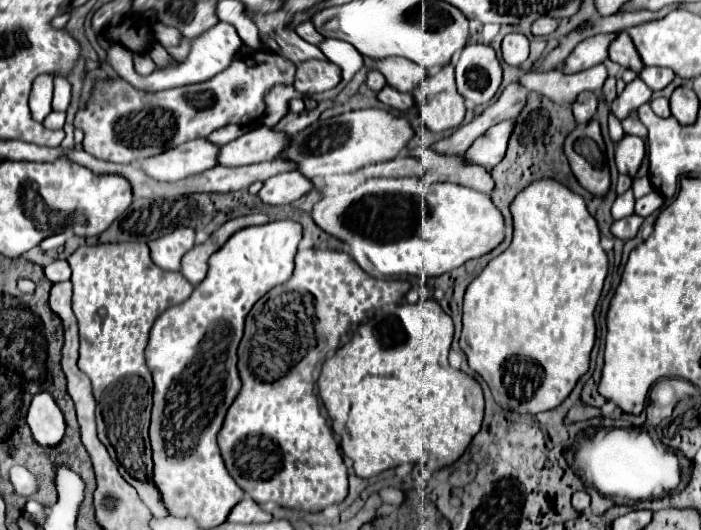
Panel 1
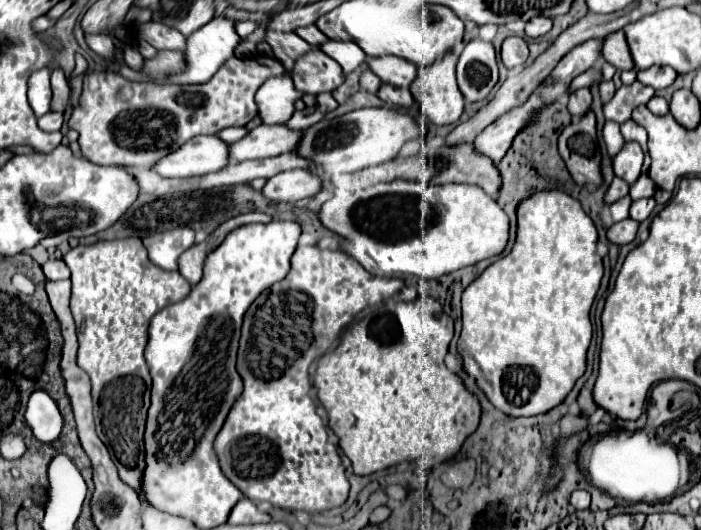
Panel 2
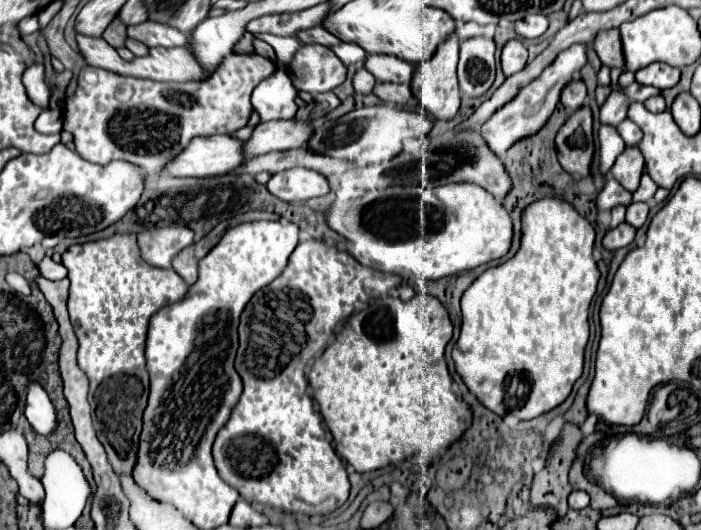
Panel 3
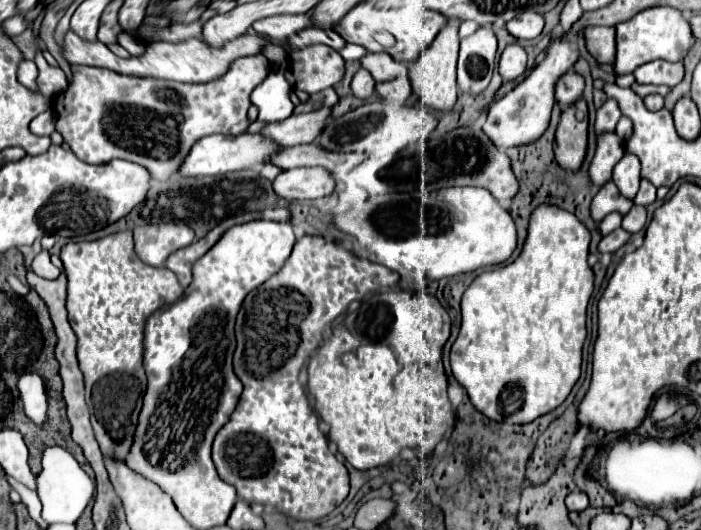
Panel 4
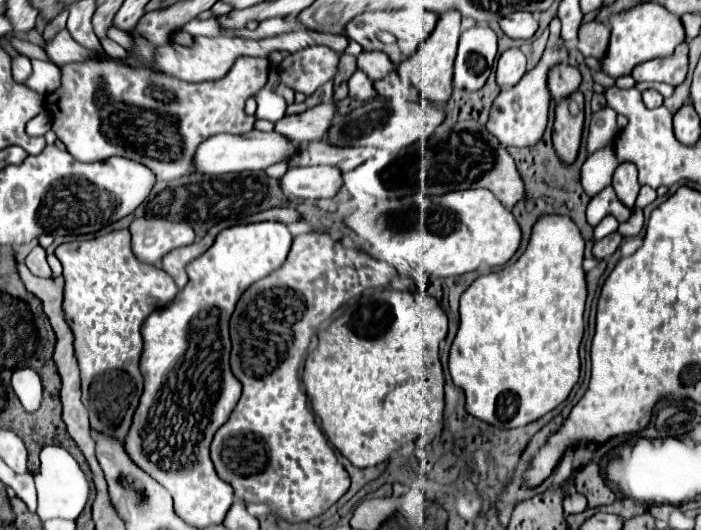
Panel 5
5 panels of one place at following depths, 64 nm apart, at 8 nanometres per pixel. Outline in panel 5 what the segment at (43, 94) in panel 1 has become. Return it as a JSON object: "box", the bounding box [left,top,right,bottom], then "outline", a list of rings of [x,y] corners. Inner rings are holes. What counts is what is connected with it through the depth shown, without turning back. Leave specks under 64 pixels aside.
{"box":[12,56,32,82],"outline":[[[18,56],[18,58],[14,58],[14,62],[12,62],[12,74],[14,74],[14,80],[16,80],[16,82],[28,80],[30,74],[32,74],[30,58],[28,58],[28,56]]]}

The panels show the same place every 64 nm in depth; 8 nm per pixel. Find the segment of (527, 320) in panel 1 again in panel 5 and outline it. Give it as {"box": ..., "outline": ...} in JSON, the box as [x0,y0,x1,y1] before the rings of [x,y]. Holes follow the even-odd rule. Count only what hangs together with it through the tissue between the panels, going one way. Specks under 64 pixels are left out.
{"box":[448,214,588,428],"outline":[[[544,214],[536,220],[532,234],[530,234],[530,242],[528,248],[524,250],[524,254],[518,258],[518,262],[514,262],[514,266],[504,266],[498,272],[492,274],[484,274],[480,278],[476,278],[468,290],[462,294],[460,298],[460,328],[458,334],[452,342],[450,348],[450,362],[448,362],[448,370],[450,376],[454,380],[454,384],[458,388],[464,390],[466,394],[466,410],[468,414],[494,424],[496,428],[516,428],[516,426],[526,426],[528,422],[538,420],[540,416],[548,414],[550,410],[554,410],[558,404],[562,404],[570,390],[574,388],[574,384],[580,378],[580,356],[578,356],[578,348],[584,336],[584,306],[586,306],[586,296],[588,296],[588,286],[586,286],[586,272],[582,268],[582,260],[584,260],[584,238],[580,234],[580,228],[576,226],[576,222],[568,220],[568,216],[560,216],[560,214]]]}

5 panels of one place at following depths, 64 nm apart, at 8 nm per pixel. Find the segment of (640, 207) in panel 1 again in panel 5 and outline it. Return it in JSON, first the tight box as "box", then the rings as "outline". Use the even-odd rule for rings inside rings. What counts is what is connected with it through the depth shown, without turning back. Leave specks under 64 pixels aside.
{"box":[618,208,644,236],"outline":[[[634,208],[630,218],[620,224],[618,232],[622,232],[622,236],[636,236],[636,234],[640,234],[642,226],[644,226],[644,214],[640,208]]]}

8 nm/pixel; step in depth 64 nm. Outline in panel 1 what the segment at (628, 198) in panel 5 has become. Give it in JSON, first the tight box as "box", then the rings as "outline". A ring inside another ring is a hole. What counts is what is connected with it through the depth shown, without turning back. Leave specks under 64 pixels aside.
{"box":[616,134,644,176],"outline":[[[626,134],[616,144],[616,166],[618,166],[620,174],[634,176],[640,168],[642,158],[644,158],[644,142],[640,136]]]}

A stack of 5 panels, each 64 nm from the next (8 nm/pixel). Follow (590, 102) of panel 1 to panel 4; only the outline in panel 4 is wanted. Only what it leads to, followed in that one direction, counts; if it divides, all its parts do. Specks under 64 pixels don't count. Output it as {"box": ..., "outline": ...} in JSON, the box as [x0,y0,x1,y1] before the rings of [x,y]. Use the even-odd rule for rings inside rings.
{"box":[556,74,584,110],"outline":[[[568,74],[560,78],[560,84],[556,84],[556,102],[562,110],[570,108],[576,100],[582,98],[584,92],[584,78],[580,74]]]}

